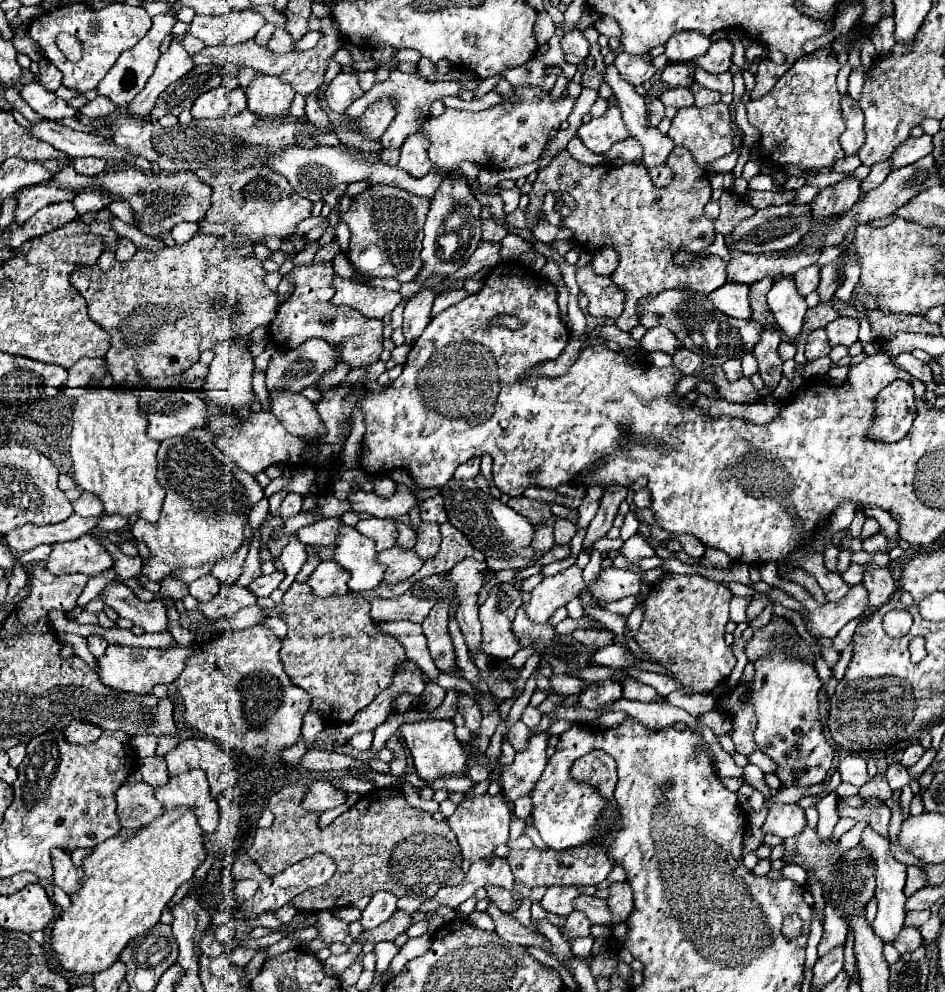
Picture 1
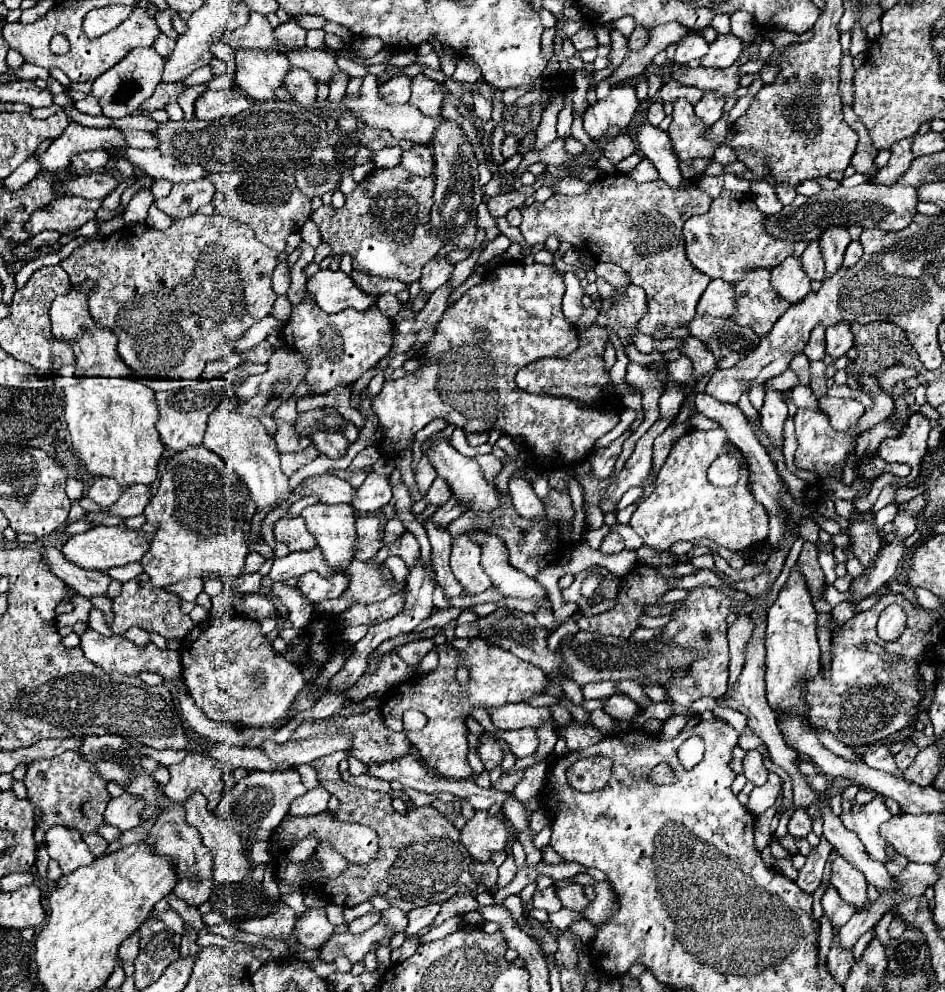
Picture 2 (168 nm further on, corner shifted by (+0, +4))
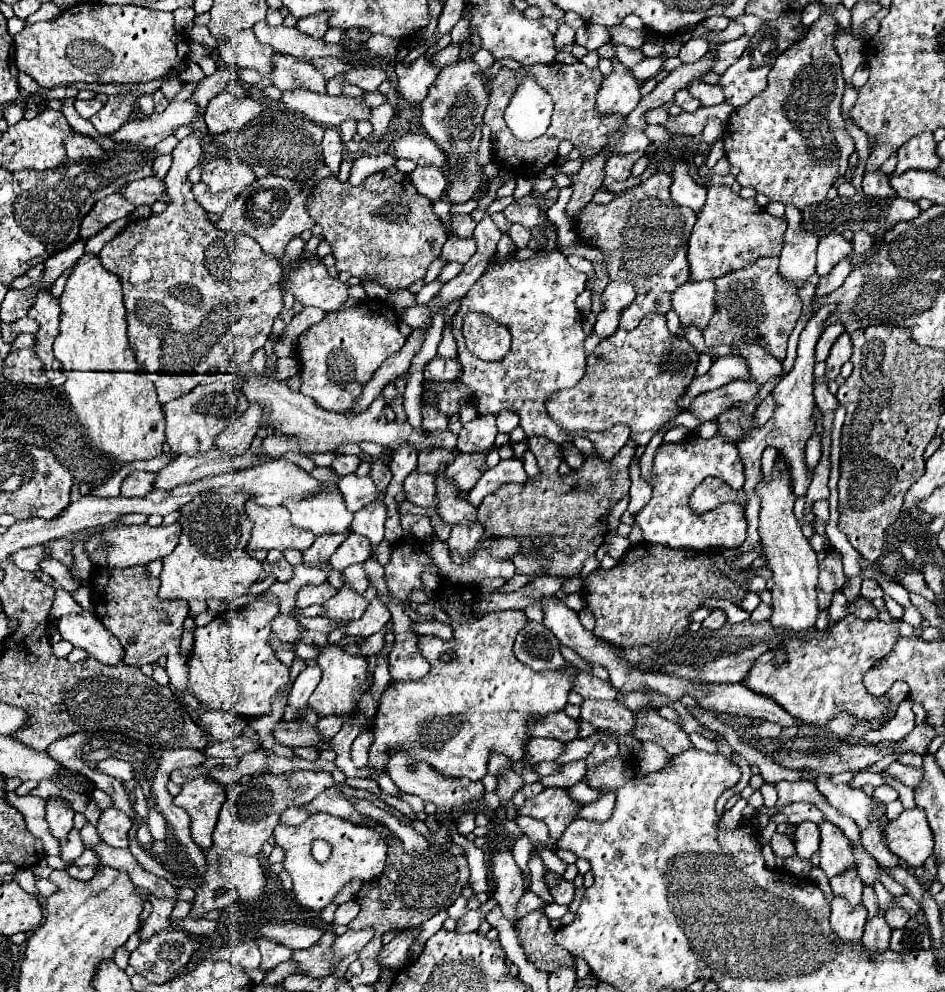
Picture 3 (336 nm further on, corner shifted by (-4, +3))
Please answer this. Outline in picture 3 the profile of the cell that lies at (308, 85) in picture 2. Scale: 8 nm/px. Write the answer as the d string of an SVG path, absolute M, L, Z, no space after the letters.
M274 53L274 75L270 75L272 85L280 91L294 91L306 89L314 93L326 93L324 77L314 69L310 61L286 57Z

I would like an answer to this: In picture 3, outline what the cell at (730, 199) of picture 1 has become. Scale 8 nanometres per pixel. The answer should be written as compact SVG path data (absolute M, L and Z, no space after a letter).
M726 185L708 187L708 199L698 215L688 241L688 265L692 281L716 279L760 257L776 257L782 249L786 219L774 219L754 199L742 199Z

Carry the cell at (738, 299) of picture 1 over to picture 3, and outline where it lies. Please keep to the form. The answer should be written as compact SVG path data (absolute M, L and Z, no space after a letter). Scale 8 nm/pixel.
M690 281L690 283L684 283L682 287L678 287L678 291L674 291L672 295L672 311L680 317L680 323L690 327L698 327L698 329L704 329L706 323L710 321L710 317L714 315L714 281Z

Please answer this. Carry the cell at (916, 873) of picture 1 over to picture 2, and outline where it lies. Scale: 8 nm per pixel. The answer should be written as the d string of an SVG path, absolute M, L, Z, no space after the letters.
M890 846L886 848L886 852L888 852L888 856L892 858L892 860L886 864L886 868L888 868L888 872L890 872L890 874L894 874L894 876L896 876L898 872L902 872L902 870L908 866L908 858L904 858L902 854L898 854L898 852L896 852L896 850L892 850Z

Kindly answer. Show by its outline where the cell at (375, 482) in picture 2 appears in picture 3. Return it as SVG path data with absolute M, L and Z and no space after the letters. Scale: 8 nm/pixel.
M346 475L346 477L340 479L338 487L340 487L342 495L344 495L348 511L352 511L352 513L356 513L358 509L362 509L364 505L372 503L378 497L376 485L374 485L374 481L370 477Z

